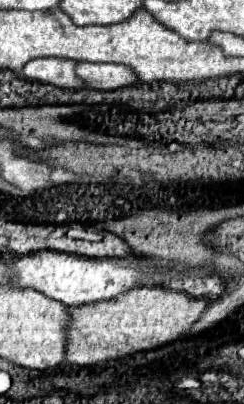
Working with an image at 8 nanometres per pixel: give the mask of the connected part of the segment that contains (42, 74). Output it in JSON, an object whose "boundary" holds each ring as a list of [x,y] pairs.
{"boundary":[[[40,57],[26,63],[22,75],[30,81],[50,83],[56,87],[84,87],[84,83],[74,75],[74,61],[60,57]]]}

